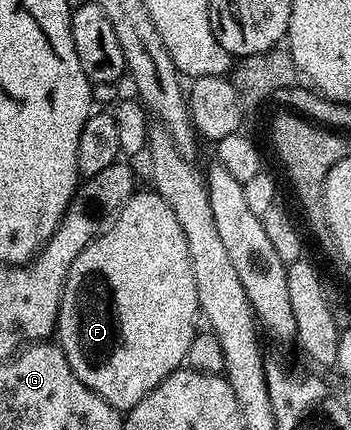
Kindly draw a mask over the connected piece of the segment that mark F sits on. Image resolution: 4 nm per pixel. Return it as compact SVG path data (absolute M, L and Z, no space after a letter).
M137 189L121 204L121 210L118 211L117 218L109 224L109 228L98 239L93 239L91 245L87 245L87 249L79 253L79 257L75 257L75 265L71 265L67 285L63 289L55 335L62 353L67 357L79 381L99 393L103 401L107 401L118 411L128 413L135 405L139 405L139 401L143 401L143 397L147 397L147 393L151 393L151 389L155 389L155 385L159 385L171 372L178 370L185 363L187 349L191 349L191 341L199 330L200 313L199 293L195 289L195 273L191 273L191 257L187 253L187 237L183 237L183 225L175 221L175 212L171 210L171 205L167 205L167 201L163 201L163 197L159 197L156 191Z

